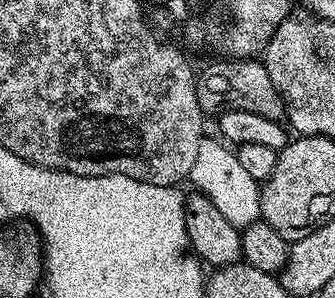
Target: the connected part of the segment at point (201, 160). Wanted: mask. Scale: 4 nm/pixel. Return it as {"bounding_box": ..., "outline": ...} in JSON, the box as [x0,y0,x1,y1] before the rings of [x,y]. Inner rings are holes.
{"bounding_box":[189,138,261,230],"outline":[[[203,138],[199,142],[199,154],[195,157],[195,166],[191,166],[189,180],[196,191],[211,200],[212,205],[237,229],[243,230],[248,224],[254,224],[261,214],[261,184],[250,178],[247,169],[242,166],[236,151],[220,139]]]}

